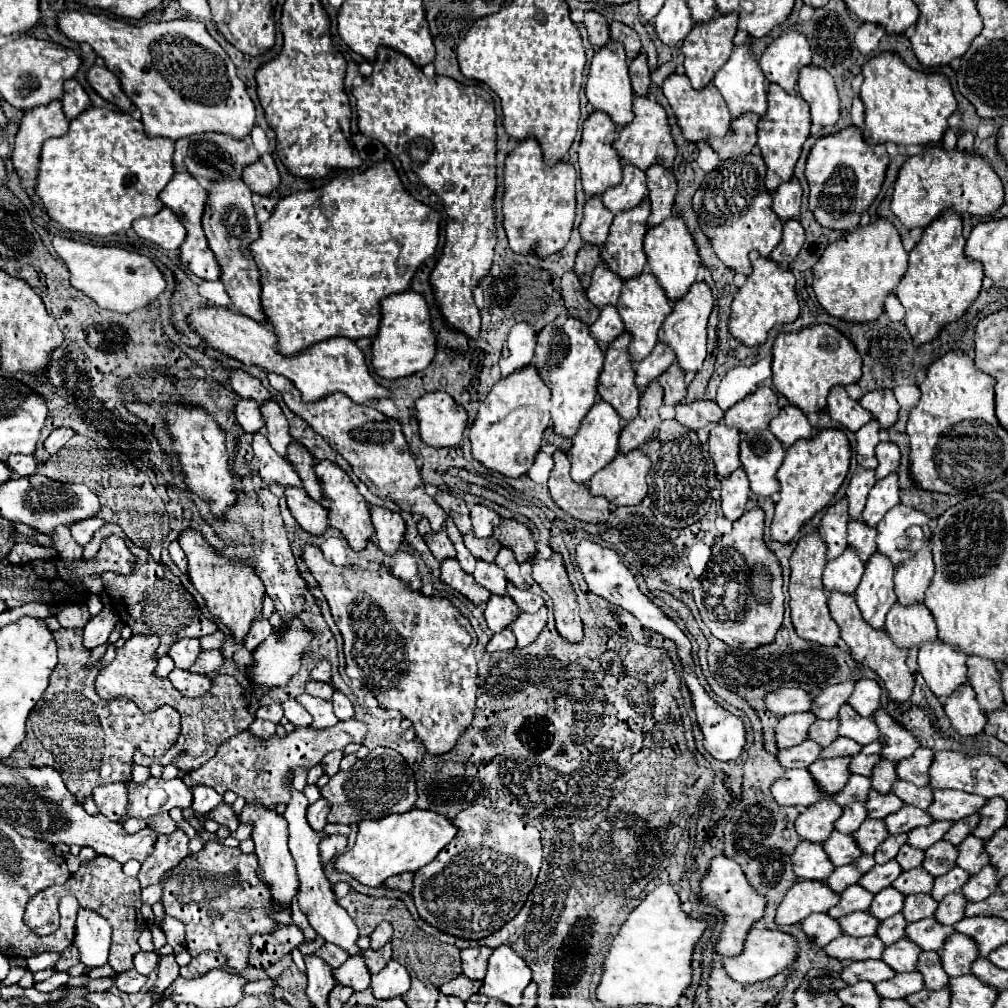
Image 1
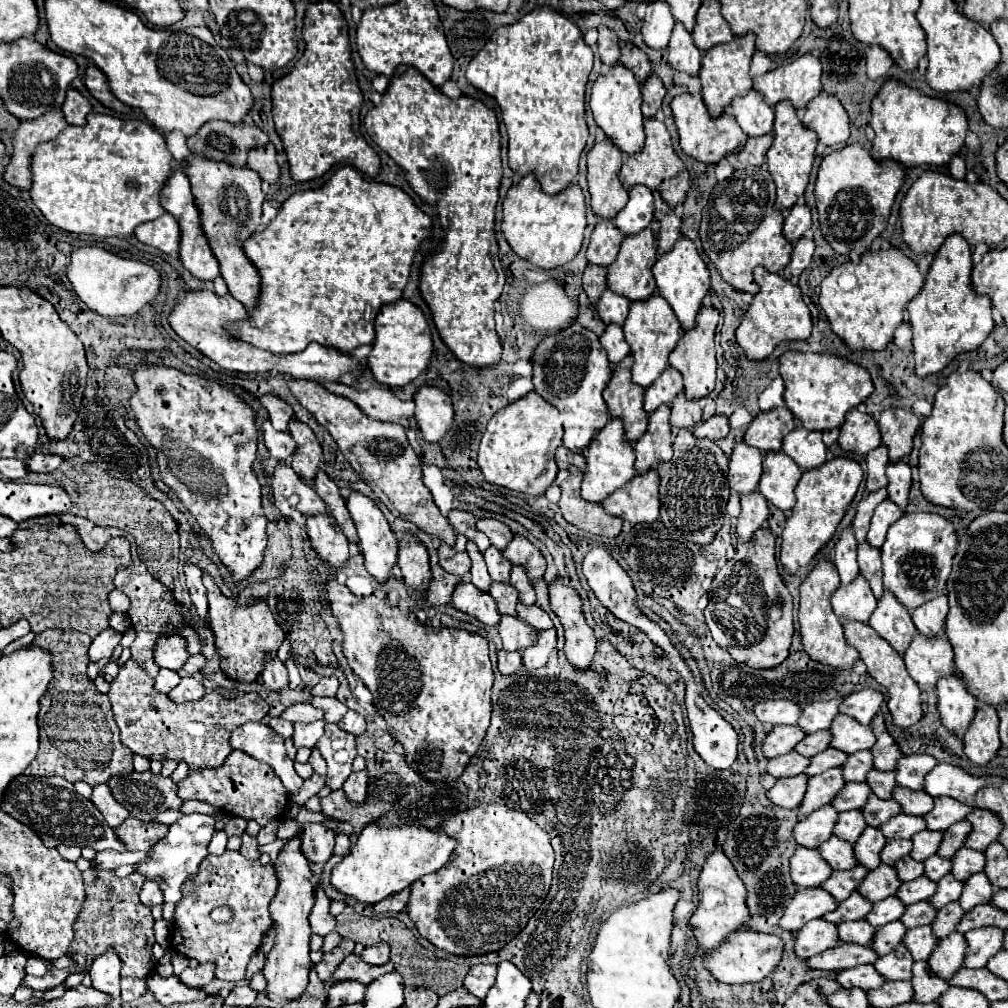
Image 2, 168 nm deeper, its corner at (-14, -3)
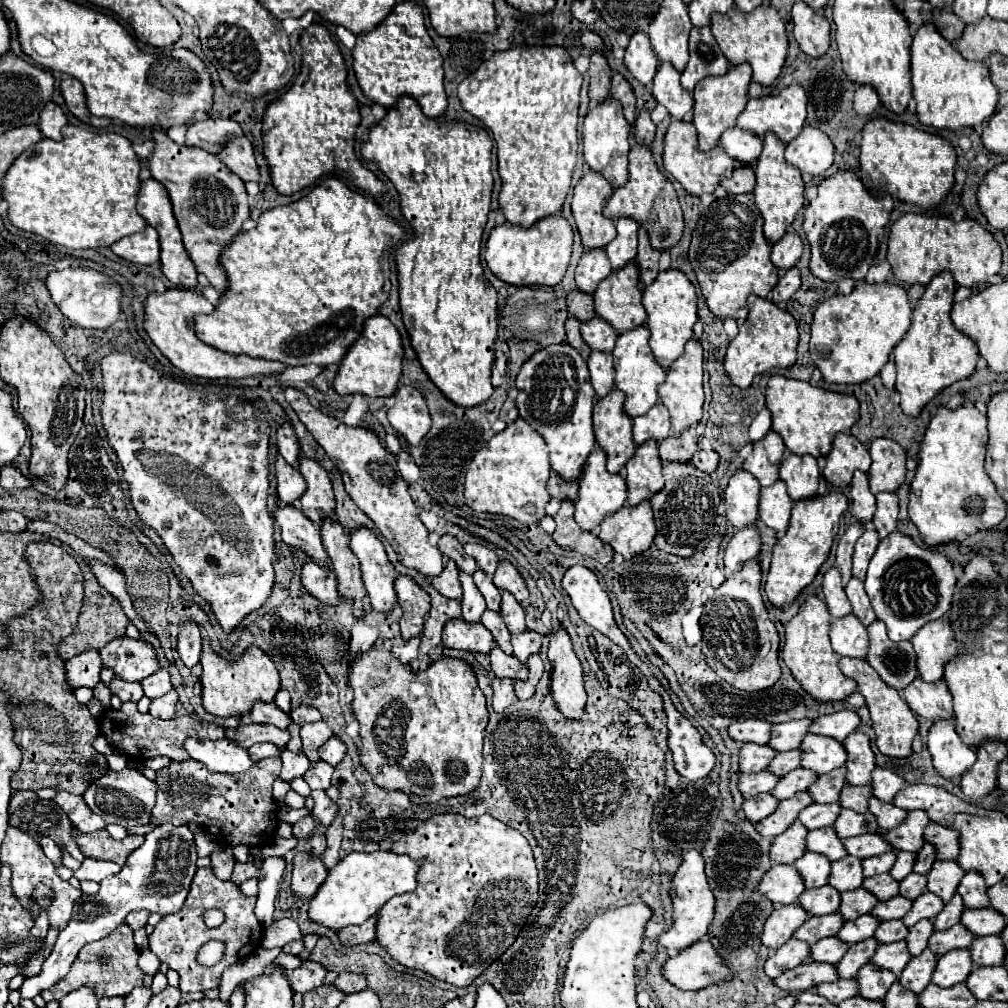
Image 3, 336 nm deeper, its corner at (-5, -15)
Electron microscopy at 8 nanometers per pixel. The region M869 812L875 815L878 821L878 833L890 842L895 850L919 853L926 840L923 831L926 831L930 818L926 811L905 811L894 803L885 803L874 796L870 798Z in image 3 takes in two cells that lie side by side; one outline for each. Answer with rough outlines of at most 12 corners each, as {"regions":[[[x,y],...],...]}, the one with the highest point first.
{"regions":[[[870,798],[869,812],[879,830],[901,826],[909,811]],[[909,811],[901,826],[878,830],[895,850],[919,853],[930,818]]]}

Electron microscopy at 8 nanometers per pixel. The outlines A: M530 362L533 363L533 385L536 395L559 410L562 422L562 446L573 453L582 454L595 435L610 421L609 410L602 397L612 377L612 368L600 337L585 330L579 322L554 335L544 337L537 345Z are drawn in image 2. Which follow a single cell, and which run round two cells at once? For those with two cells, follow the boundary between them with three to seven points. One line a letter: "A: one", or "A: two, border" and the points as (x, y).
A: one

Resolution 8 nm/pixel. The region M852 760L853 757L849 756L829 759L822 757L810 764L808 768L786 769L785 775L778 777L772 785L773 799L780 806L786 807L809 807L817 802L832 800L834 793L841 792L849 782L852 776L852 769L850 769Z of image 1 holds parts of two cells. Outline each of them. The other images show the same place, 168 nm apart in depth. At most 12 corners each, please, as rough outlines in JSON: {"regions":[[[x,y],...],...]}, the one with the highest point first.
{"regions":[[[825,757],[808,766],[817,784],[839,793],[853,757]],[[808,768],[786,769],[774,781],[780,806],[832,800]]]}

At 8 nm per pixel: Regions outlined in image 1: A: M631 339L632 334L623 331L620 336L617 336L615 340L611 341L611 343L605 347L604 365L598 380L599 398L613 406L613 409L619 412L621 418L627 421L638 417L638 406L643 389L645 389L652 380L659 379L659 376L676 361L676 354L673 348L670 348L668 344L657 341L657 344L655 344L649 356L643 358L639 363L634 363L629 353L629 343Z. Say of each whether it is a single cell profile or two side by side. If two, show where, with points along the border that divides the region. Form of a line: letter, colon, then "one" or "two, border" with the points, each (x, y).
A: two, border (636, 363), (634, 365), (634, 384), (640, 392)

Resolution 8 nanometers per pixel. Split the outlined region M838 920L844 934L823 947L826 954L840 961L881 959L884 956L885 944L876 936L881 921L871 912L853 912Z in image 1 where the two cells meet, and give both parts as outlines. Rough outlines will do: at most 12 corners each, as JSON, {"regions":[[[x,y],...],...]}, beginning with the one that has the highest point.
{"regions":[[[869,911],[838,919],[849,936],[876,936],[881,921]],[[842,934],[823,947],[838,960],[881,959],[879,936]]]}

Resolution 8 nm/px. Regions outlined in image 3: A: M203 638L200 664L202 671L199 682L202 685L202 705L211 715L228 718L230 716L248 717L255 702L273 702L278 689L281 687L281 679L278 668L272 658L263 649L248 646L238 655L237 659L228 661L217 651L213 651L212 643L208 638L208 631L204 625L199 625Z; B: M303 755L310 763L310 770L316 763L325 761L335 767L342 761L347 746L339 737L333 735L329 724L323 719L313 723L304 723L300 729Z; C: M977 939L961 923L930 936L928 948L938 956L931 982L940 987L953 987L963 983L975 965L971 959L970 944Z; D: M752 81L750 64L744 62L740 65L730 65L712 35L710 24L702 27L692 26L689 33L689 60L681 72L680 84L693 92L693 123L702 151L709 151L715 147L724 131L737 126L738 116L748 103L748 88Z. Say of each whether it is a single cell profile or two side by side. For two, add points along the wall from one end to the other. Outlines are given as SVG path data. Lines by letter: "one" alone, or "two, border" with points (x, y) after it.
A: one
B: two, border (332, 733), (317, 749), (317, 754), (322, 760)
C: two, border (968, 948), (953, 948), (938, 956)
D: two, border (730, 65), (723, 74), (708, 75), (702, 78), (693, 88), (693, 91)

